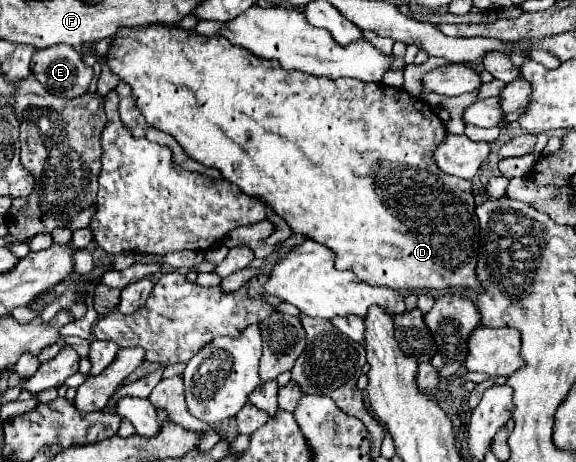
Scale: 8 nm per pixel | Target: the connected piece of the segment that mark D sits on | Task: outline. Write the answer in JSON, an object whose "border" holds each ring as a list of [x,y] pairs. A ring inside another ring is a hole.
{"border":[[[147,25],[147,27],[121,27],[115,35],[115,45],[109,49],[109,69],[119,75],[133,89],[133,99],[147,123],[173,135],[185,153],[203,163],[205,167],[215,167],[223,177],[235,183],[247,195],[259,195],[269,203],[275,213],[279,213],[291,227],[291,231],[301,231],[309,239],[333,249],[337,253],[335,267],[351,269],[355,275],[375,287],[389,287],[395,291],[413,289],[473,289],[475,293],[485,291],[477,279],[477,237],[479,223],[475,215],[473,187],[465,179],[451,177],[443,173],[433,163],[433,151],[445,139],[447,129],[437,113],[421,99],[413,99],[405,89],[393,89],[383,83],[361,83],[359,79],[317,79],[315,75],[305,75],[303,71],[285,71],[277,61],[267,61],[251,55],[243,47],[229,43],[221,35],[203,37],[193,31],[175,29],[167,25]]]}

